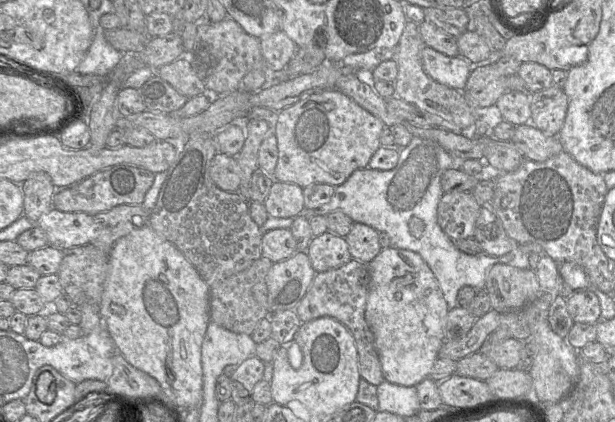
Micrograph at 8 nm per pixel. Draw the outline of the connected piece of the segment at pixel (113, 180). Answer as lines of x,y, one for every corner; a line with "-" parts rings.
129,164
114,165
72,186
57,189
53,197
53,207
62,212
85,212
94,216
122,204
142,205
154,179
155,174
147,169

